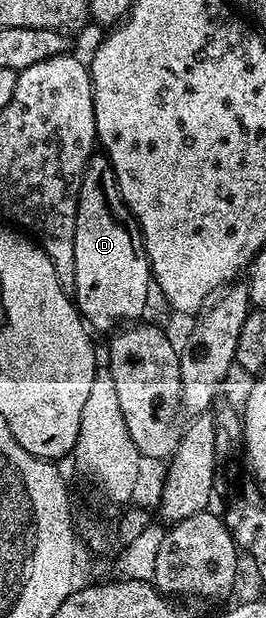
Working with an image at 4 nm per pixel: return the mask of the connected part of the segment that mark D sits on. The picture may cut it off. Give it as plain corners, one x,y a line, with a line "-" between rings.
95,152
90,155
84,168
76,208
74,305
95,331
113,331
123,324
141,319
138,317
146,310
150,290
152,294
150,261
146,259
142,229
126,206
124,196
120,196
112,164
106,159
105,153

